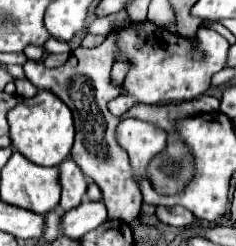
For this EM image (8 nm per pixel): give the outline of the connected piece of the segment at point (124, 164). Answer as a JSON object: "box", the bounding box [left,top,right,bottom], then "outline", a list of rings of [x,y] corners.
{"box":[23,33,143,223],"outline":[[[111,33],[95,49],[85,49],[85,47],[73,49],[69,59],[61,67],[49,69],[43,65],[43,61],[27,59],[23,69],[25,69],[25,77],[37,89],[49,89],[57,93],[57,97],[61,97],[63,103],[67,103],[67,107],[73,111],[75,145],[71,149],[71,159],[81,167],[81,171],[87,177],[91,177],[99,185],[103,193],[103,203],[109,211],[109,219],[131,223],[141,215],[143,199],[141,199],[139,187],[131,179],[127,151],[115,139],[115,131],[117,131],[117,125],[121,123],[121,117],[113,117],[107,109],[107,101],[123,93],[123,87],[111,81],[111,67],[117,55],[119,55],[117,37]]]}

